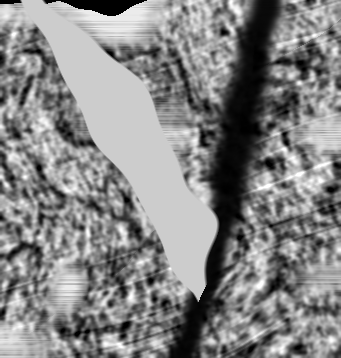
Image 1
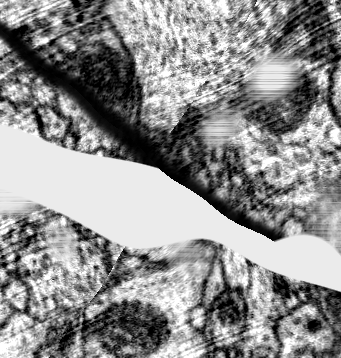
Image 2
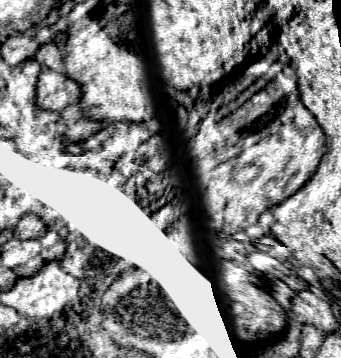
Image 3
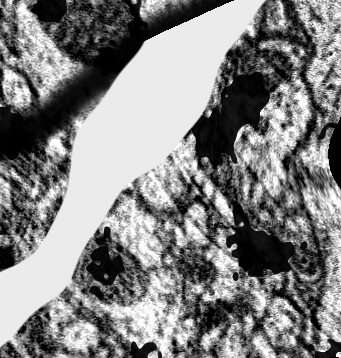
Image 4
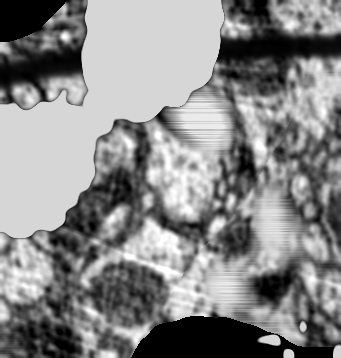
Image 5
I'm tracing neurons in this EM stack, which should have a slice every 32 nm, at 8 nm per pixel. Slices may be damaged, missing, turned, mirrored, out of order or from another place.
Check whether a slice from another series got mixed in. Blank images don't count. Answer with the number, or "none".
none

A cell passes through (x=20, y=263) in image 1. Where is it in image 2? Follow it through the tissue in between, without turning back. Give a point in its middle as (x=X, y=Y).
(x=16, y=293)

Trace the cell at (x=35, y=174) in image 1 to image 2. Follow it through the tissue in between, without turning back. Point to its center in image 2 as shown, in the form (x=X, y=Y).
(x=53, y=124)

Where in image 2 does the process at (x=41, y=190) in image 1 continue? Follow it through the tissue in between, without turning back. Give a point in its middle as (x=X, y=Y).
(x=37, y=219)

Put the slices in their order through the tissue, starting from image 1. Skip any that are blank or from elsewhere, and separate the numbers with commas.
1, 4, 5, 3, 2

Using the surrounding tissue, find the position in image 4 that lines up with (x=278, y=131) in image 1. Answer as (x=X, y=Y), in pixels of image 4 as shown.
(x=276, y=91)

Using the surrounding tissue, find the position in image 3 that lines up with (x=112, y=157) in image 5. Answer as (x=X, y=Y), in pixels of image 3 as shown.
(x=151, y=158)

